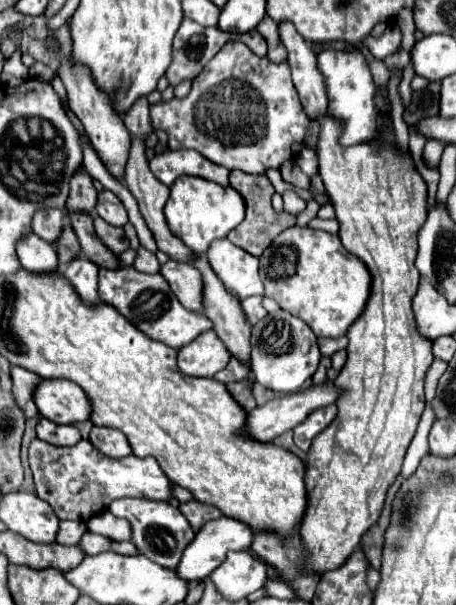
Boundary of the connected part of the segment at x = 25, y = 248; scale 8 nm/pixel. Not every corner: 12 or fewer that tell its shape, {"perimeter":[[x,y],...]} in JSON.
{"perimeter":[[29,234],[17,244],[31,274],[59,272],[55,248]]}

